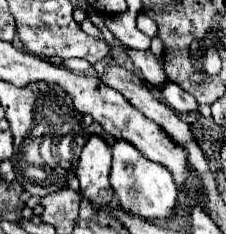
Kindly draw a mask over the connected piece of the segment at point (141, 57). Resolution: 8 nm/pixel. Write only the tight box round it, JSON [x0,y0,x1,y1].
[125,48,167,86]

